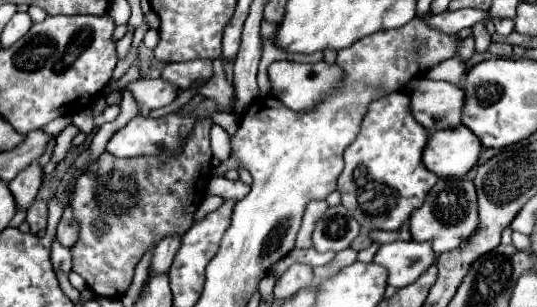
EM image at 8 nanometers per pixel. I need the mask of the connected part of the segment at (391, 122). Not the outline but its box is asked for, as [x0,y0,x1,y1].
[337,92,439,230]

